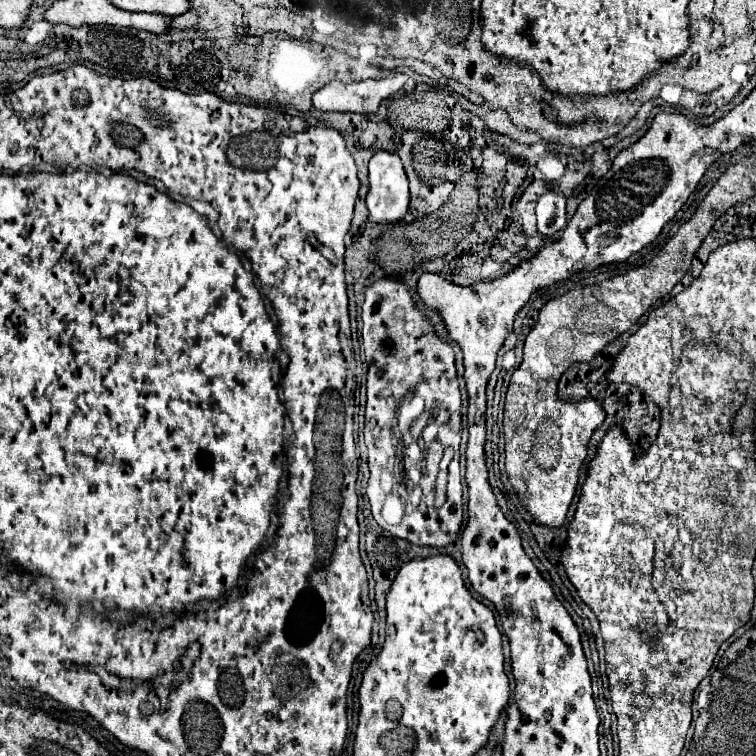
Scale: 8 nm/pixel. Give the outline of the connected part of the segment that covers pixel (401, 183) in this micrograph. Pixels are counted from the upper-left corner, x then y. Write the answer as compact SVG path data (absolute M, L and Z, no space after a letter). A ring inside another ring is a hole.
M376 152L370 158L370 190L366 194L366 206L370 210L370 222L382 224L382 222L398 222L408 212L410 202L410 190L408 190L408 178L402 166L402 160L396 154L390 152Z

